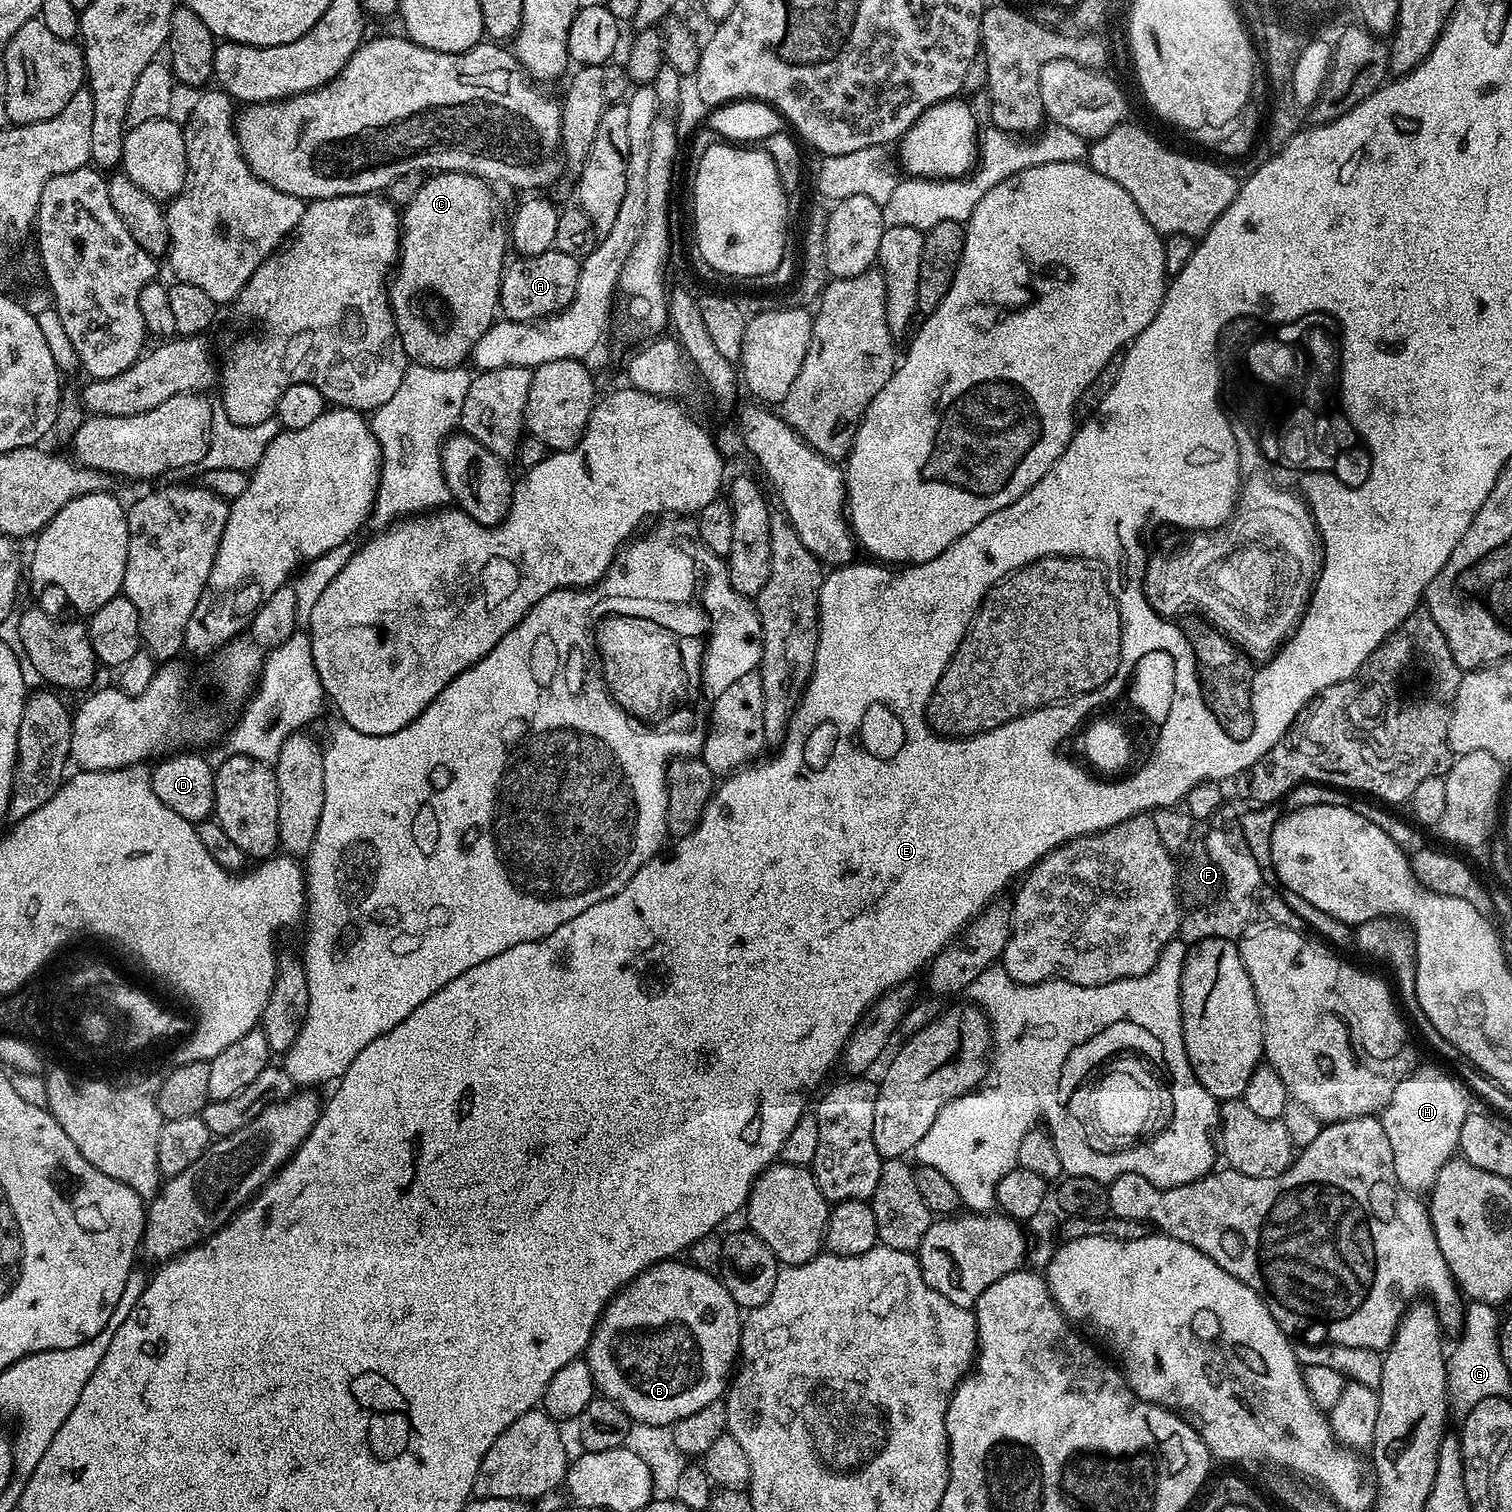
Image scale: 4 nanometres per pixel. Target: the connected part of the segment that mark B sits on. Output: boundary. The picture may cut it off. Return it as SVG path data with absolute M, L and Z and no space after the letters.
M673 1258L663 1260L660 1264L655 1264L647 1268L642 1274L638 1274L627 1284L621 1292L617 1292L615 1298L604 1308L604 1313L600 1315L600 1321L596 1323L594 1334L588 1343L586 1359L592 1377L596 1383L597 1389L607 1400L612 1400L626 1414L638 1424L658 1424L675 1425L676 1421L702 1410L702 1406L710 1406L715 1400L721 1399L725 1395L726 1389L730 1383L730 1377L738 1363L740 1355L740 1330L742 1327L742 1309L740 1305L730 1298L723 1280L717 1278L713 1273L697 1268L691 1262L685 1262L683 1259Z

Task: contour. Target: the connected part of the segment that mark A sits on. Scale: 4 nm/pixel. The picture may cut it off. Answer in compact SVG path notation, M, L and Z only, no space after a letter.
M555 250L546 254L516 258L505 267L500 280L500 307L505 320L542 320L546 316L562 311L574 298L578 286L580 261L570 254Z

